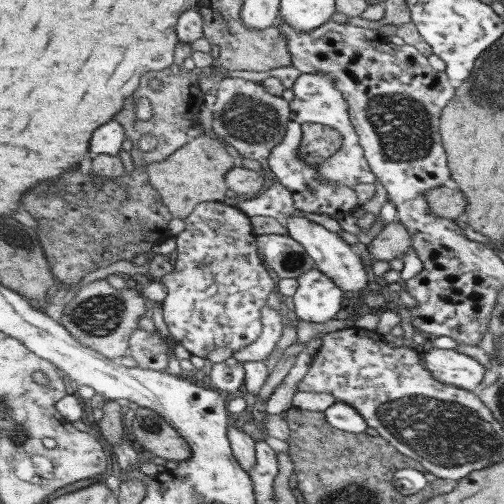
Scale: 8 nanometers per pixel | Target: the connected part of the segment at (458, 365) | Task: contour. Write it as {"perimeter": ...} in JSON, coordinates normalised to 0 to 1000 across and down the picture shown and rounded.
{"perimeter":[[[849,685],[831,687],[839,730],[859,754],[903,770],[948,776],[960,728],[940,710],[907,696],[869,692]]]}

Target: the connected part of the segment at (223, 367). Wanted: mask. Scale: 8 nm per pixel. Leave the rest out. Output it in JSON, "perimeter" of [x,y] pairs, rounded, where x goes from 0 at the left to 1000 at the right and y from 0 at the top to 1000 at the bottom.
{"perimeter":[[[468,704],[427,722],[423,742],[419,742],[419,768],[440,780],[470,780],[486,766],[488,734],[482,718]]]}

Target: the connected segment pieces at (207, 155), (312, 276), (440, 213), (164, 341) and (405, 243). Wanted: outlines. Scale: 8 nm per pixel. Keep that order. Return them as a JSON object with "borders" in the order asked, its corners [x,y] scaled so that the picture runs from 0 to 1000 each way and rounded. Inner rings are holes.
{"borders":[[[[417,264],[377,278],[331,319],[296,323],[290,335],[296,363],[319,385],[331,417],[355,435],[371,433],[401,401],[440,401],[450,393],[454,367],[448,345],[466,331],[444,280]]],[[[617,530],[591,552],[593,571],[581,587],[585,619],[591,633],[609,639],[649,639],[653,631],[661,631],[661,623],[677,611],[677,591],[685,591],[685,583],[677,583],[673,567],[657,558],[657,552],[641,544],[633,534]]],[[[905,367],[891,371],[867,369],[839,385],[849,403],[851,423],[863,431],[903,435],[919,429],[929,409],[925,389],[907,375]]],[[[272,649],[260,661],[260,690],[256,704],[270,716],[270,726],[286,732],[327,736],[335,722],[339,694],[347,690],[347,677],[319,657],[304,659]]],[[[784,435],[776,442],[764,442],[736,480],[718,492],[730,496],[740,516],[796,514],[804,500],[815,496],[815,470],[800,444]]]]}

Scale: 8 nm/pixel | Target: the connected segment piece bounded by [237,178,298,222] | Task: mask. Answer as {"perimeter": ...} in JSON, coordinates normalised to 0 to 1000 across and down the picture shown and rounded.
{"perimeter":[[[550,353],[518,389],[498,397],[478,397],[470,409],[490,429],[534,429],[560,440],[591,425],[577,379]]]}

